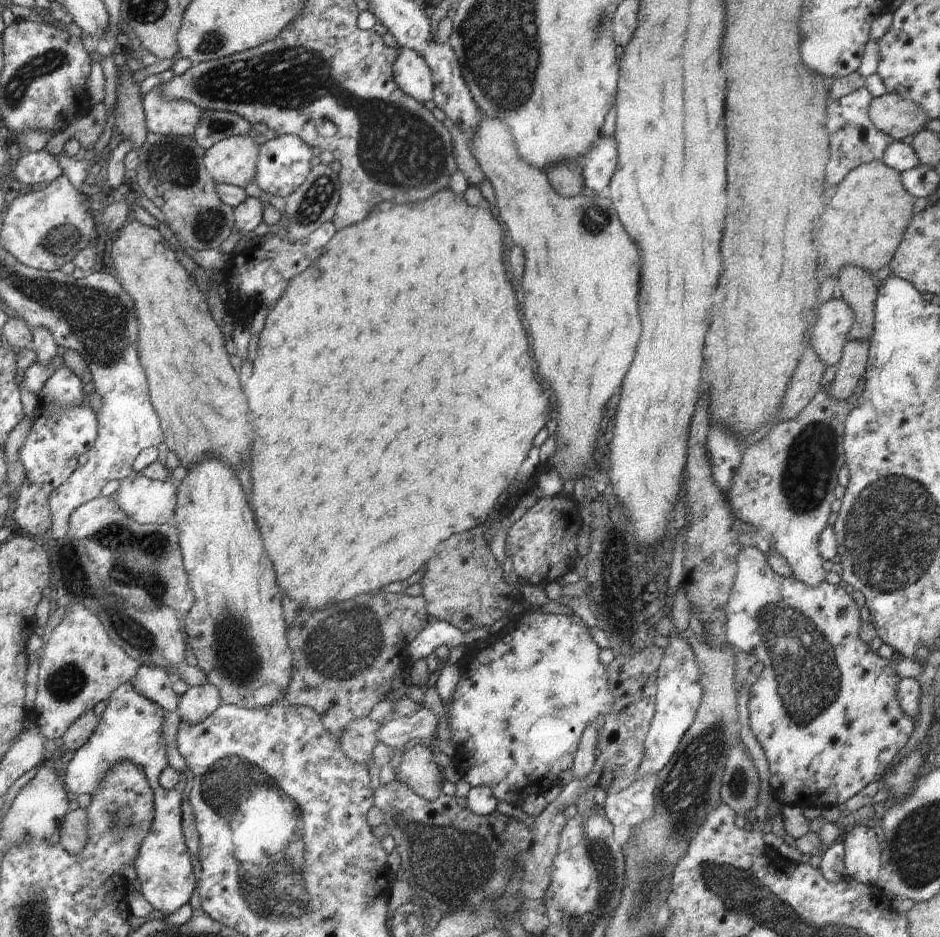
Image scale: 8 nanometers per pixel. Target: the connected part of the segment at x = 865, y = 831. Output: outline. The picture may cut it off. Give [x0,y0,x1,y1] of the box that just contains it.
[841,823,881,885]

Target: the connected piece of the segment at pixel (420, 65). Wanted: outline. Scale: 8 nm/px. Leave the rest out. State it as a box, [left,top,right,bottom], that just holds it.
[393,49,433,104]

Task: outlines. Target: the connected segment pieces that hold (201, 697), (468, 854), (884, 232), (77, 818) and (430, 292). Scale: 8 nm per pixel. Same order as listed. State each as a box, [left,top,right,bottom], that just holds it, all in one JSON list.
[[177,683,223,725],[373,780,584,916],[814,161,916,278],[59,806,87,855],[244,187,550,611]]

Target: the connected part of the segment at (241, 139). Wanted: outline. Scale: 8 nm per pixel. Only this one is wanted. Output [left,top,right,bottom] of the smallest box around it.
[203,135,259,188]

